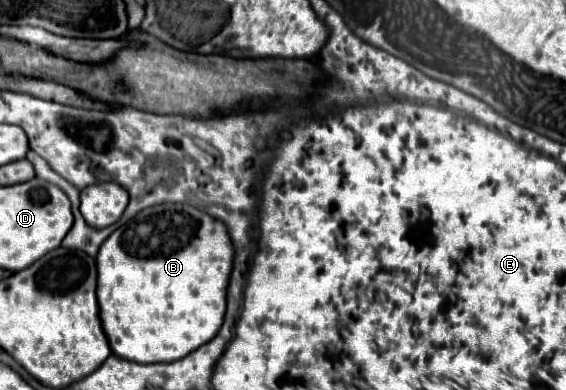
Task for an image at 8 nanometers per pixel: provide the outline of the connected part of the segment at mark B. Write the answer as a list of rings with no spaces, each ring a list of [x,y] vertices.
[[[158,204],[158,206],[152,206],[152,208],[146,208],[144,218],[138,216],[138,218],[130,220],[128,224],[120,226],[118,230],[114,230],[104,240],[104,244],[100,246],[100,252],[96,256],[96,266],[98,266],[96,296],[98,296],[98,306],[100,306],[102,328],[104,328],[106,336],[108,336],[112,352],[118,358],[140,362],[140,364],[174,362],[174,360],[180,360],[180,358],[188,356],[190,352],[194,352],[202,344],[210,342],[216,336],[218,328],[222,326],[222,318],[224,318],[224,312],[226,312],[226,286],[228,286],[228,276],[230,276],[230,268],[232,268],[232,256],[234,256],[234,250],[232,250],[232,242],[228,238],[226,226],[220,220],[208,216],[206,212],[202,212],[202,210],[198,210],[198,208],[190,206],[190,204]]]

